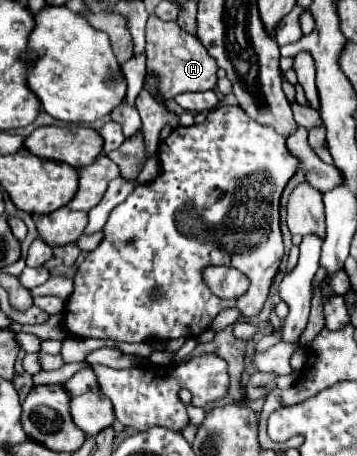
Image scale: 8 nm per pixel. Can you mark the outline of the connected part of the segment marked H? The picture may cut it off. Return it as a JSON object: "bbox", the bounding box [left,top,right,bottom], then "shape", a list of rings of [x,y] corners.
{"bbox":[146,16,218,98],"shape":[[[150,16],[146,24],[146,68],[160,74],[160,92],[164,98],[174,98],[182,92],[202,92],[216,86],[218,64],[204,50],[196,36],[180,30],[178,22],[164,22],[158,16]]]}

